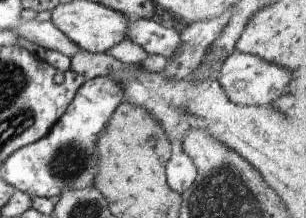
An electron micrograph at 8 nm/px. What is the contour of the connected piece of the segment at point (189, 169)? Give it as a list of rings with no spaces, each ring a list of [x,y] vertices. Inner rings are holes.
[[[180,148],[174,150],[165,167],[168,185],[178,193],[192,187],[197,177],[197,165]]]

